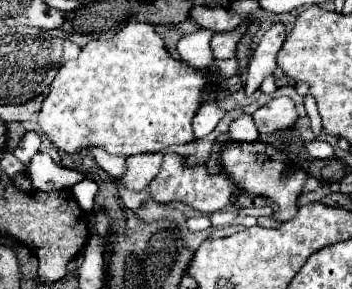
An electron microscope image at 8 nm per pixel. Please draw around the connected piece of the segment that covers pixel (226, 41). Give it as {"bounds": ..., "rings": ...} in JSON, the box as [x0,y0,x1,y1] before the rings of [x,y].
{"bounds":[211,21,251,59],"rings":[[[251,21],[243,23],[241,27],[237,27],[235,31],[223,31],[223,33],[215,33],[211,39],[211,49],[215,59],[233,59],[237,57],[237,45],[241,41],[241,37],[245,35],[247,27]]]}

